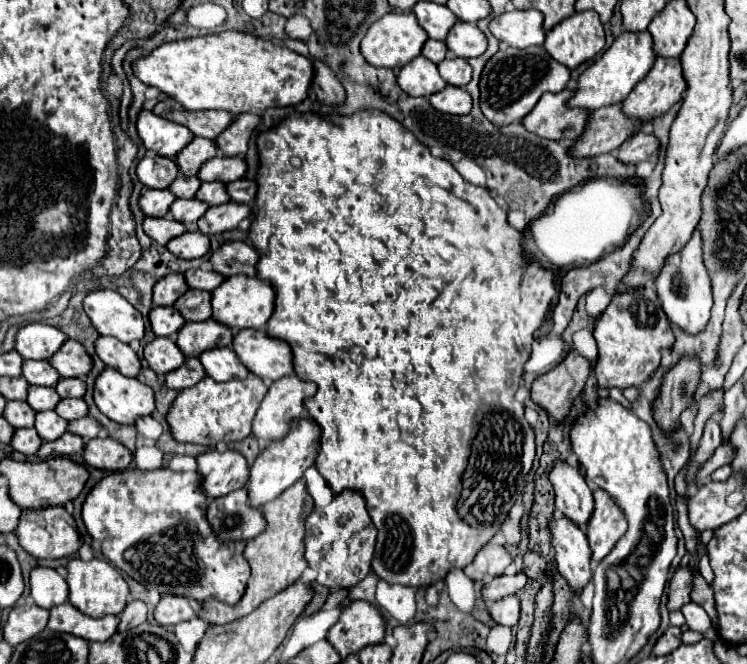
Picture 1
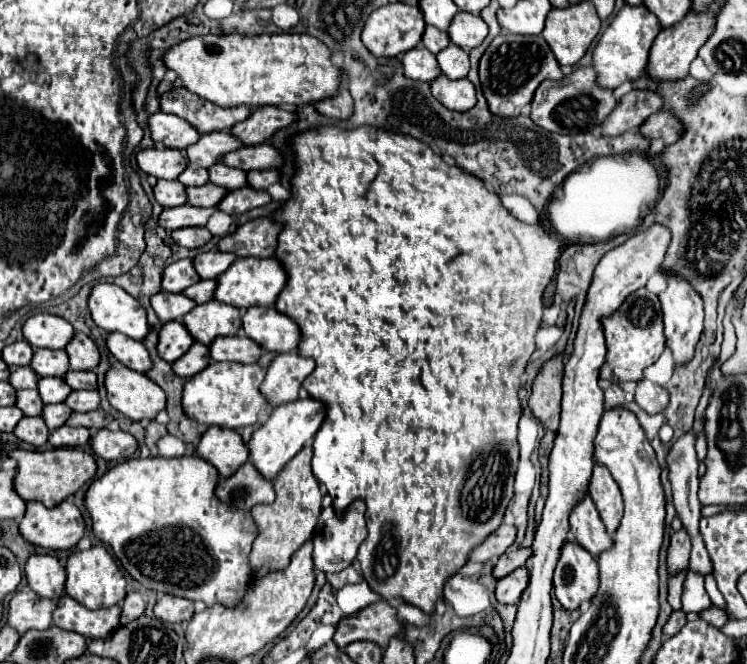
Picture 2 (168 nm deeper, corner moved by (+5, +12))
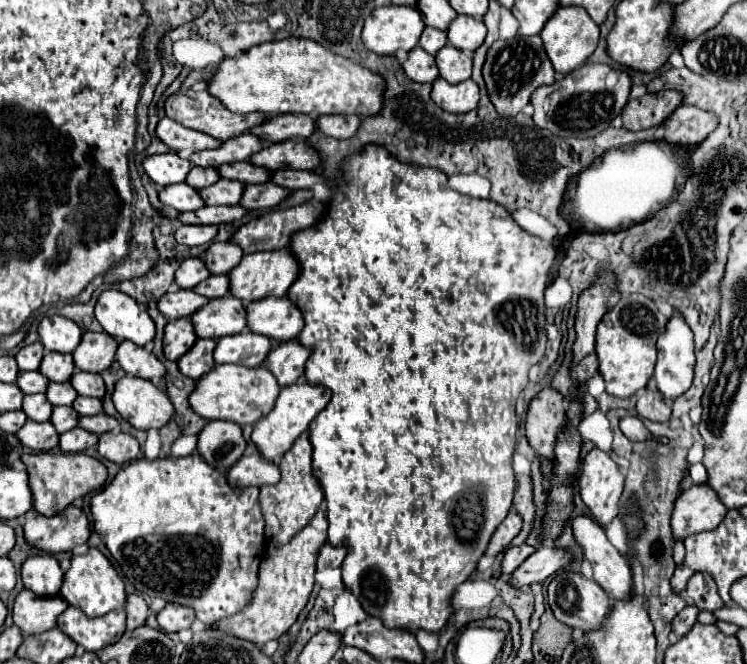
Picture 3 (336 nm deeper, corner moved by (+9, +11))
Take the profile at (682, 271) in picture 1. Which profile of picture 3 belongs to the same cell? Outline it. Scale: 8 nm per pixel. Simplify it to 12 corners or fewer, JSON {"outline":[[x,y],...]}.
{"outline":[[675,313],[657,339],[653,377],[665,401],[691,387],[693,333]]}

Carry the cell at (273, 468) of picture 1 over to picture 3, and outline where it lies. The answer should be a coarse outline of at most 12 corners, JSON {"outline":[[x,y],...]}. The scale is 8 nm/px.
{"outline":[[281,387],[253,427],[263,457],[277,461],[325,409],[331,391]]}

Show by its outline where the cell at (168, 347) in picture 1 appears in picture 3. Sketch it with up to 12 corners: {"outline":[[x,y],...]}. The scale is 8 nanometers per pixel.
{"outline":[[189,319],[169,321],[165,357],[177,361],[197,341]]}

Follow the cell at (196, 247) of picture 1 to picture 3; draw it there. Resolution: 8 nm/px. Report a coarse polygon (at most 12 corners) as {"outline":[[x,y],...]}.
{"outline":[[181,225],[175,239],[195,247],[213,241],[215,225]]}

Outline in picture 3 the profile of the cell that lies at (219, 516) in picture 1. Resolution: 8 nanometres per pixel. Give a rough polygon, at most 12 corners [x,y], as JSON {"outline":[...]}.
{"outline":[[259,451],[229,469],[231,487],[275,485],[277,463]]}

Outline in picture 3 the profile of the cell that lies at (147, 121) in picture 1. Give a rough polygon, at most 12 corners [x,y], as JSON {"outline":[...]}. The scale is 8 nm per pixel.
{"outline":[[169,117],[157,137],[173,151],[217,149],[219,139],[187,129]]}

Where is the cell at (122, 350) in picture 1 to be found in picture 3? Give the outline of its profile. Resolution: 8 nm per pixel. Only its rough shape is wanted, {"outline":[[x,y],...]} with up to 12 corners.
{"outline":[[121,341],[117,361],[127,375],[153,379],[165,365],[143,347]]}

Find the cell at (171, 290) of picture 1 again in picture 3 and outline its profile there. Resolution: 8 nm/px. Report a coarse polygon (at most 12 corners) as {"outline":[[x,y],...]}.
{"outline":[[189,257],[175,273],[181,289],[193,289],[211,273],[199,257]]}

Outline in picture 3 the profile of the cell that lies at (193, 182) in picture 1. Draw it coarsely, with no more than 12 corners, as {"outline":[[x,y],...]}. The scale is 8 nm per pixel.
{"outline":[[193,167],[187,185],[205,189],[217,183],[215,167]]}

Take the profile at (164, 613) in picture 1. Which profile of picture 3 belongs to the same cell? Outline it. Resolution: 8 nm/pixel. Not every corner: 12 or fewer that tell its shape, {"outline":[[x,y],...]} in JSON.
{"outline":[[167,603],[157,621],[165,633],[189,629],[191,607]]}

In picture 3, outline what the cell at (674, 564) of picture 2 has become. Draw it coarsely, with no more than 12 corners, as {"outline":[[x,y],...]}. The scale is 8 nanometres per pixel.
{"outline":[[691,485],[675,503],[675,539],[711,531],[727,507],[711,487]]}

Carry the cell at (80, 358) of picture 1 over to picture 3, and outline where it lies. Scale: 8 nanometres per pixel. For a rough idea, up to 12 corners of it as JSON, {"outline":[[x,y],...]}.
{"outline":[[85,331],[73,351],[75,367],[101,373],[115,361],[119,341]]}

